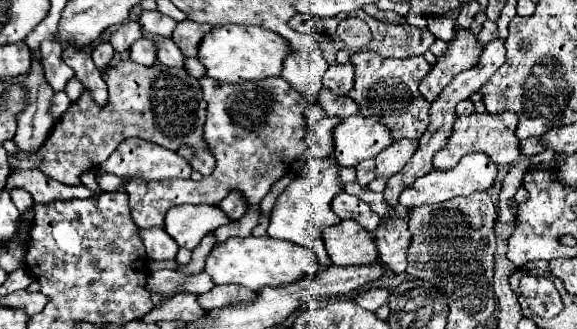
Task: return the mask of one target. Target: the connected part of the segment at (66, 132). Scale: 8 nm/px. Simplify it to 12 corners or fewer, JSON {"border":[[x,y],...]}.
{"border":[[158,61],[106,67],[108,103],[84,89],[36,151],[60,183],[106,161],[128,137],[170,151],[202,141],[198,79]]}

